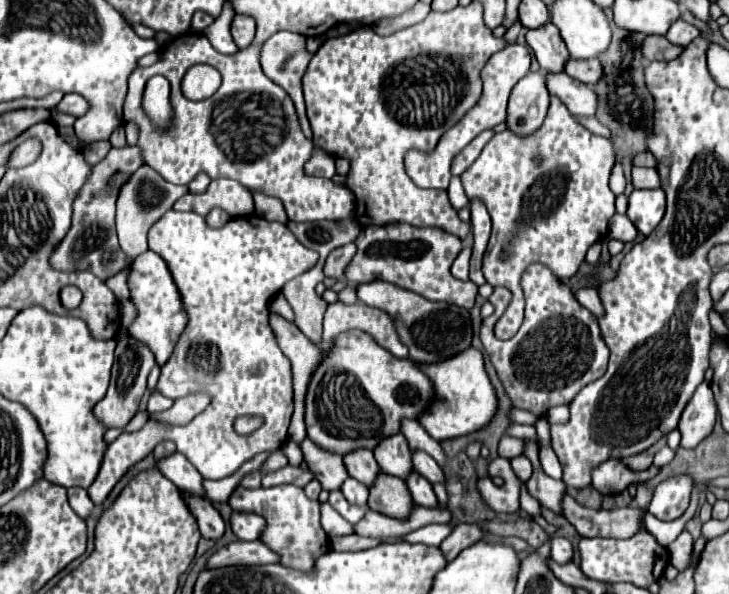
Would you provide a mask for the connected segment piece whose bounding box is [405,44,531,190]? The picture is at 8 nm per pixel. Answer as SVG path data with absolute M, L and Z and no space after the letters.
M513 44L509 48L503 48L503 52L495 52L495 56L491 56L491 60L487 62L487 66L481 72L481 80L483 80L483 96L479 100L479 104L475 104L475 108L471 108L471 112L467 112L453 128L449 128L445 132L445 136L439 138L437 146L431 152L421 152L421 150L409 150L405 154L405 168L409 178L421 186L421 188L437 188L437 190L445 190L449 180L451 180L451 160L455 154L459 154L477 134L481 134L483 130L489 130L501 122L505 122L507 118L507 100L509 94L513 90L513 86L529 72L529 64L531 64L531 56L529 50L521 44Z

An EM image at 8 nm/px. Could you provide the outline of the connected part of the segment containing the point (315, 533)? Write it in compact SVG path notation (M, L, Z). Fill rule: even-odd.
M291 484L255 490L237 488L229 498L229 506L233 510L255 512L265 518L267 526L261 534L261 542L275 554L279 554L279 564L287 568L313 570L315 560L327 552L327 534L319 522L319 502L307 500L303 488L295 488Z

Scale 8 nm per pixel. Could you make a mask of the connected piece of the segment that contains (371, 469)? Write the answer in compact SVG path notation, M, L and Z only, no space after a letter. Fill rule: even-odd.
M359 448L357 452L349 452L343 456L345 468L351 478L363 482L365 486L371 486L375 482L375 474L379 472L379 464L371 450Z

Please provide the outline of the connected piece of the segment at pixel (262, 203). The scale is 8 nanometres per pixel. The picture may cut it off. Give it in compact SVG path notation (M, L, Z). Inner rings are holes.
M261 193L253 194L256 215L268 221L277 221L287 224L288 217L285 214L283 204L273 197L263 196Z

